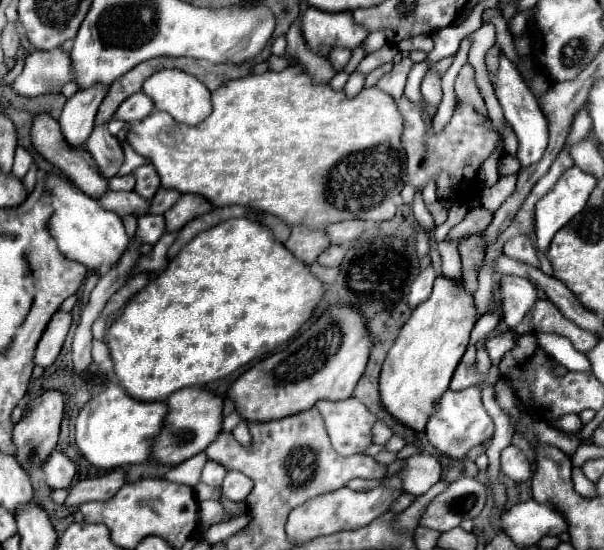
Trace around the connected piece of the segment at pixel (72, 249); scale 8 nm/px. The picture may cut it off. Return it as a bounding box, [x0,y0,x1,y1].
[45,175,129,275]

